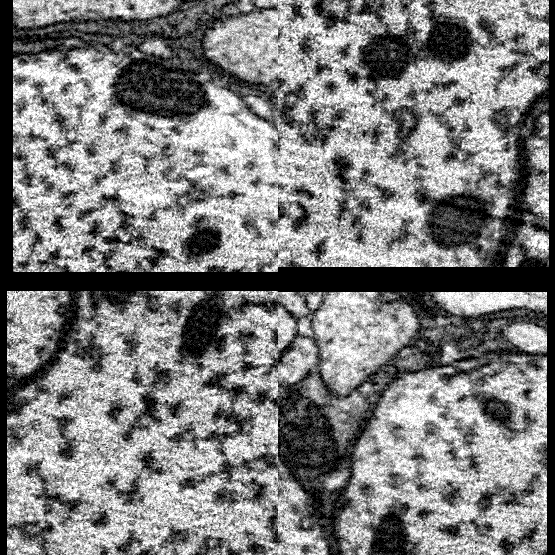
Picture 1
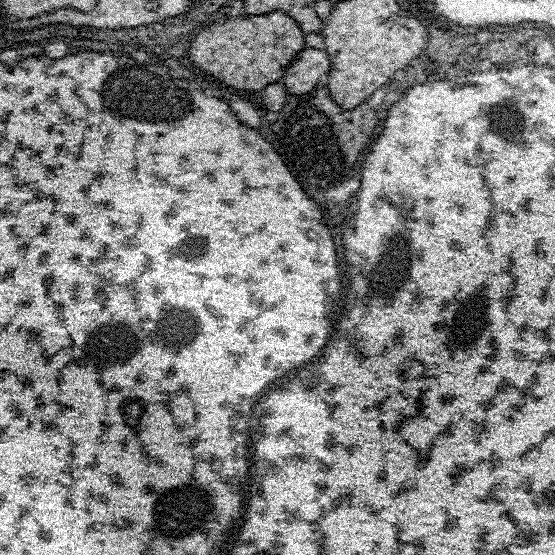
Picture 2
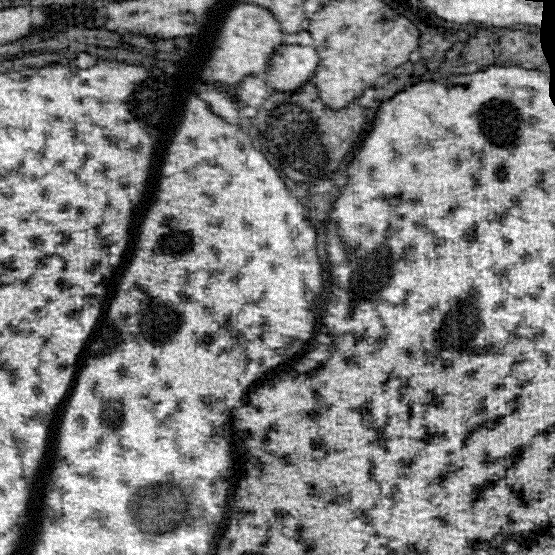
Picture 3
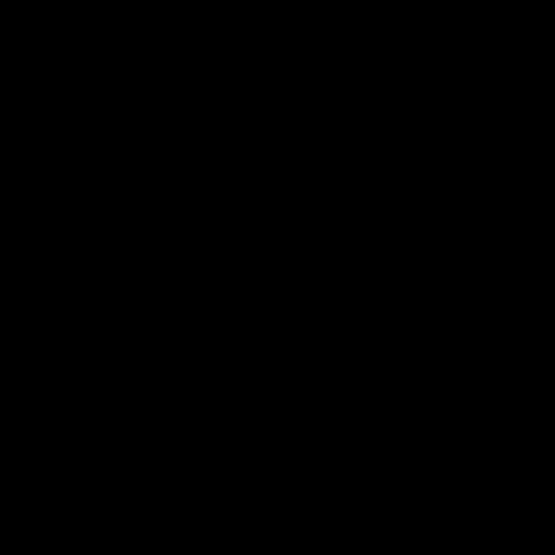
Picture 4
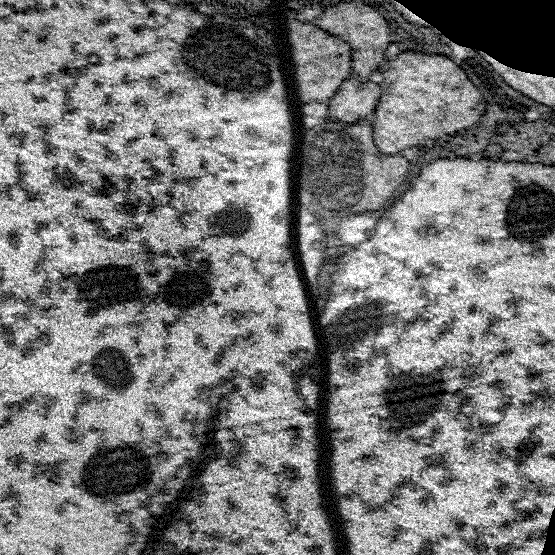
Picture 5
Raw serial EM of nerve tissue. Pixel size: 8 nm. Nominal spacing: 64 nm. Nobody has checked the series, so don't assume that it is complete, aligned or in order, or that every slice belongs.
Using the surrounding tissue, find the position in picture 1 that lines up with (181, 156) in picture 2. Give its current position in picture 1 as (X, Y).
(193, 150)

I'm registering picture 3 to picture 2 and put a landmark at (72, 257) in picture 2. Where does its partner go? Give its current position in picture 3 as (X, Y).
(93, 265)

